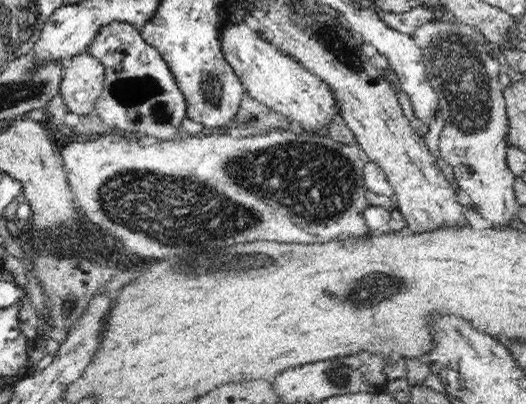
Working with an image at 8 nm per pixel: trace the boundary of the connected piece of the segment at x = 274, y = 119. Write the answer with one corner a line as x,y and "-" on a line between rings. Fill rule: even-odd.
248,94
242,99
236,115
223,127
223,132
234,138
270,135
272,131
290,133
292,121

